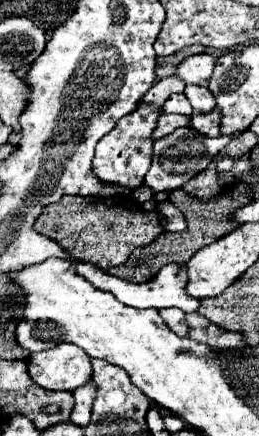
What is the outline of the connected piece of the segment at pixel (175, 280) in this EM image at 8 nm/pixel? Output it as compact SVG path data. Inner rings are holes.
M73 262L75 268L79 270L79 274L83 278L87 278L95 288L99 290L107 290L111 294L115 294L115 298L127 306L133 306L133 308L155 308L155 310L161 310L161 308L179 308L183 312L197 312L199 308L199 300L189 296L185 292L185 286L187 286L187 266L183 264L167 264L159 270L159 274L155 278L151 278L149 282L143 282L143 284L131 284L131 282L123 282L121 278L115 278L103 270L99 270L97 266L91 266L91 264L85 264L85 262Z

